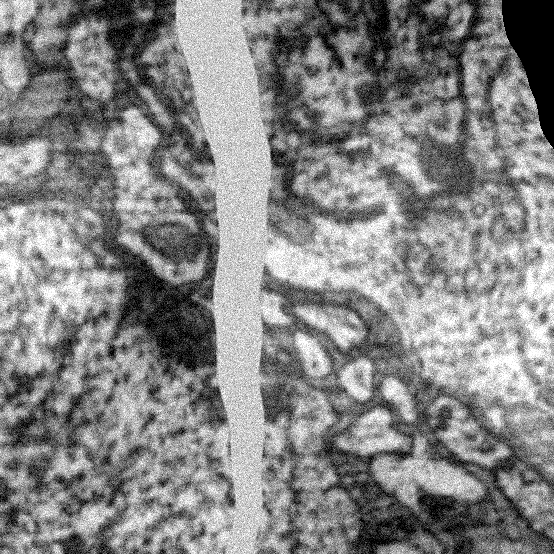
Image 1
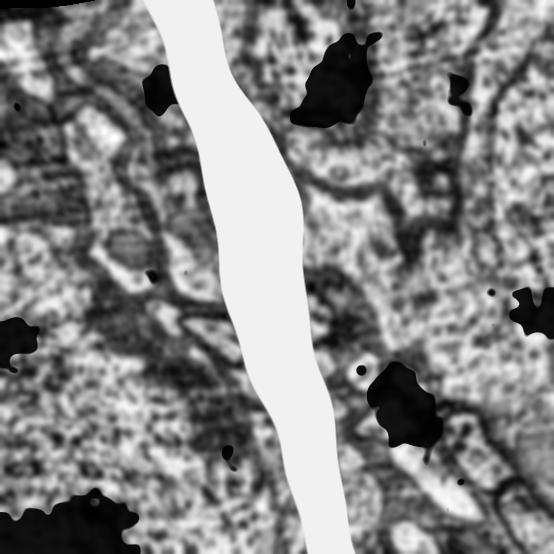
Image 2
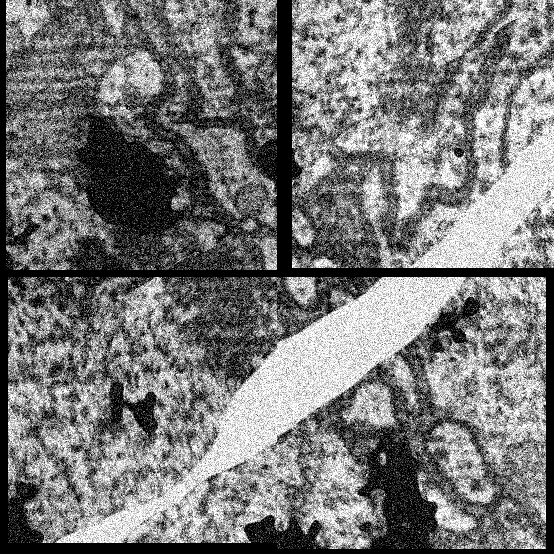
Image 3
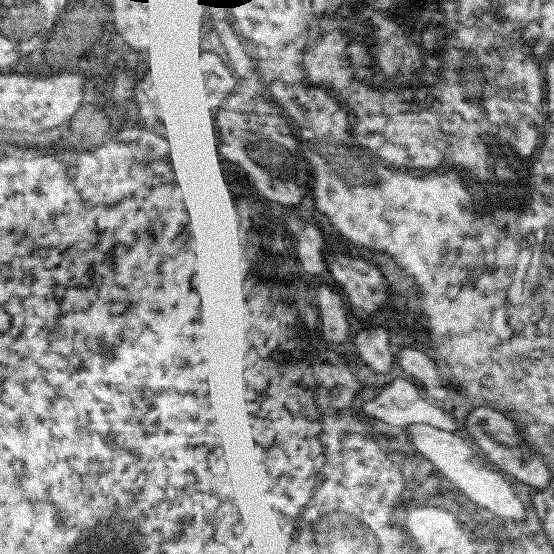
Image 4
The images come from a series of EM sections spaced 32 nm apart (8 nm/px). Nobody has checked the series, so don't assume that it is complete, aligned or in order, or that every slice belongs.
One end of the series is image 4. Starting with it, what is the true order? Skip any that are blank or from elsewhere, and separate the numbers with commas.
4, 1, 2, 3

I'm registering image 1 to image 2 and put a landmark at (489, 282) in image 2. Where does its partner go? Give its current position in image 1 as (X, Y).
(509, 253)

